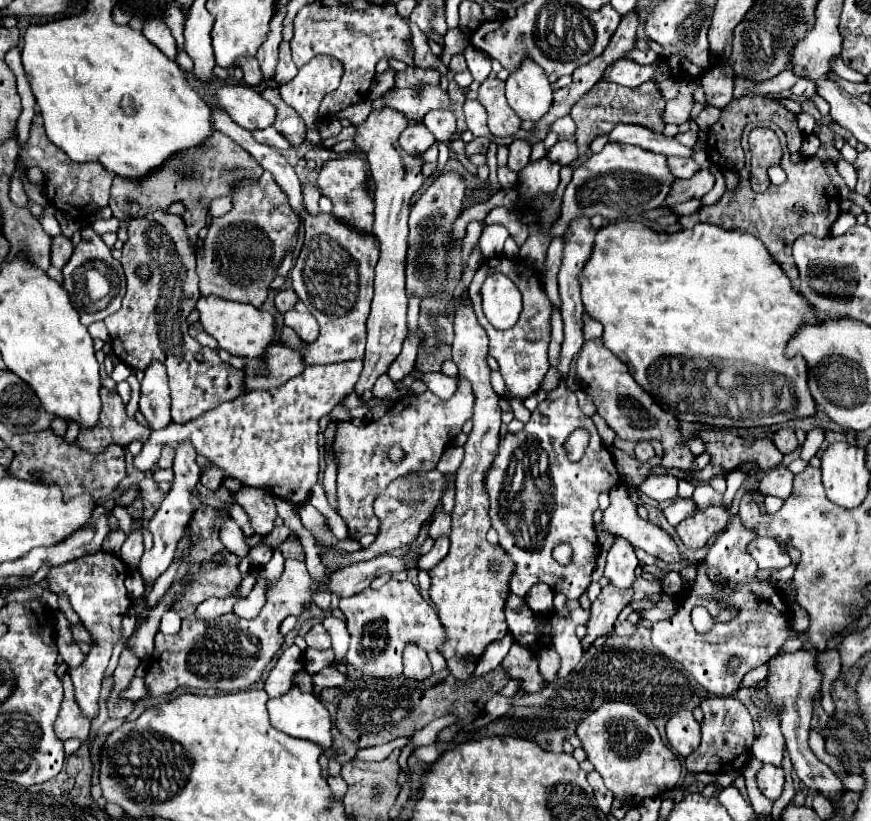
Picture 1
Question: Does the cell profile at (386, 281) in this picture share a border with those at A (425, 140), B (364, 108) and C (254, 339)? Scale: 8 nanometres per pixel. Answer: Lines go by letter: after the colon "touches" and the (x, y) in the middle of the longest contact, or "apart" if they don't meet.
A: touches (400, 145)
B: touches (365, 120)
C: apart

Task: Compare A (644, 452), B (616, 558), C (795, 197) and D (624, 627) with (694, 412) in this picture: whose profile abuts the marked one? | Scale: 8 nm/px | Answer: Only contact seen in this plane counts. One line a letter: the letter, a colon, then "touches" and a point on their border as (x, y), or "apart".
A: apart
B: apart
C: touches (757, 239)
D: apart

